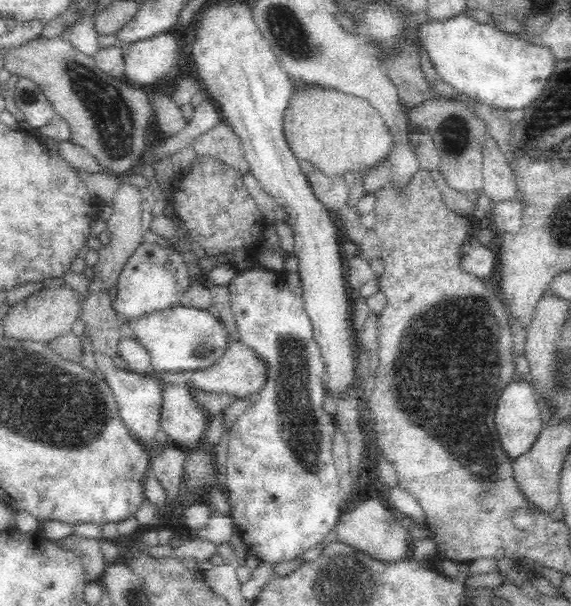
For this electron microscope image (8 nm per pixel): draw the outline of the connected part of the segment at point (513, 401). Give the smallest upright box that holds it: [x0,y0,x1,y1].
[494,381,543,460]

